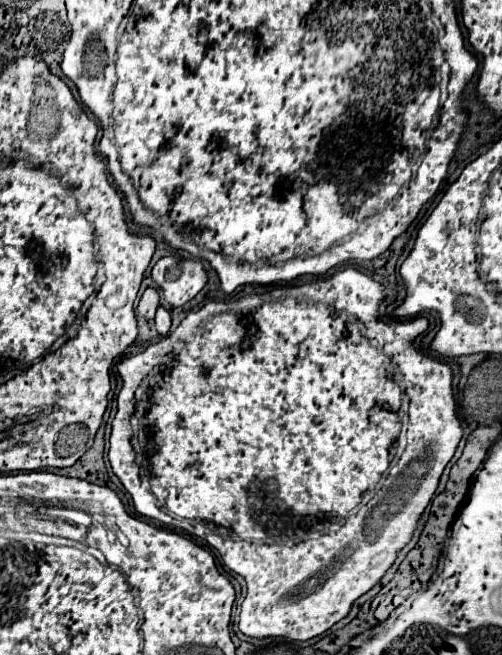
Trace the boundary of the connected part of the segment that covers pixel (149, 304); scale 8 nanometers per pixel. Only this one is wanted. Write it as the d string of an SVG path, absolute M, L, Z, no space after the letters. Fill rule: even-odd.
M148 287L144 293L142 293L142 297L140 297L140 301L138 301L138 315L140 317L144 317L144 319L148 319L148 321L154 321L154 313L156 313L156 309L158 309L158 291L156 289L152 289L152 287Z

